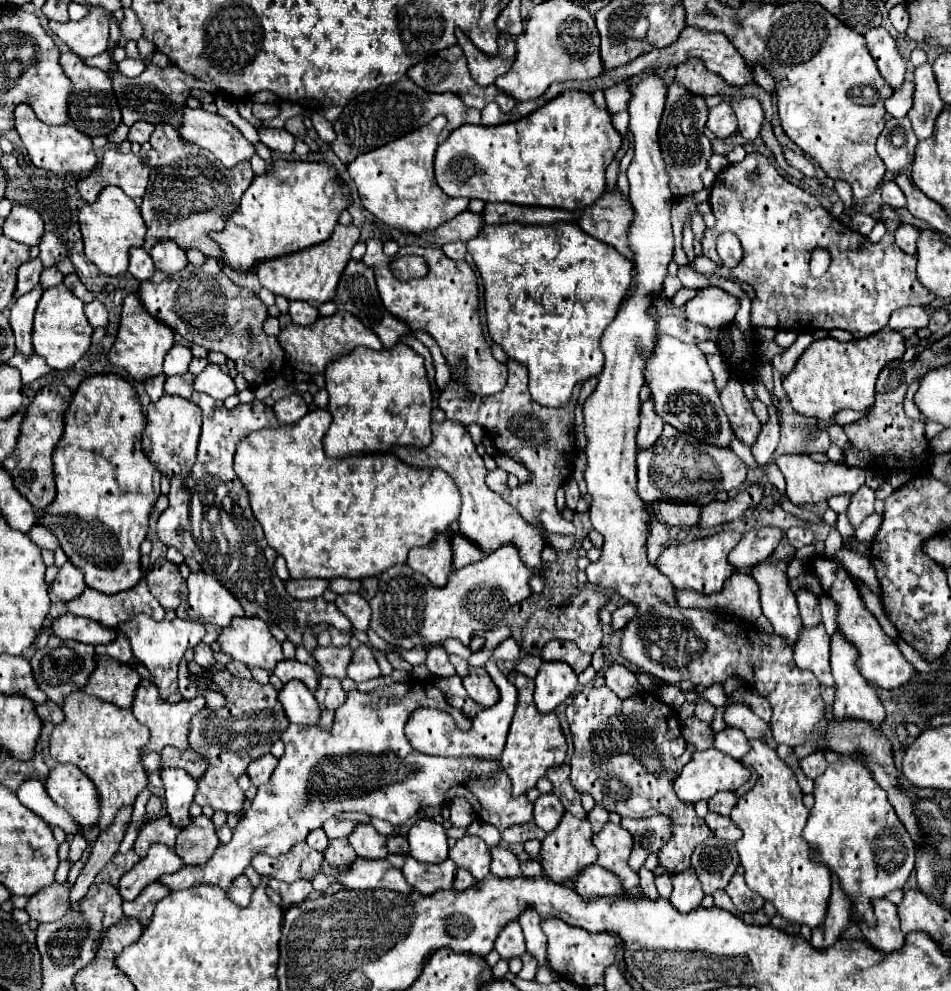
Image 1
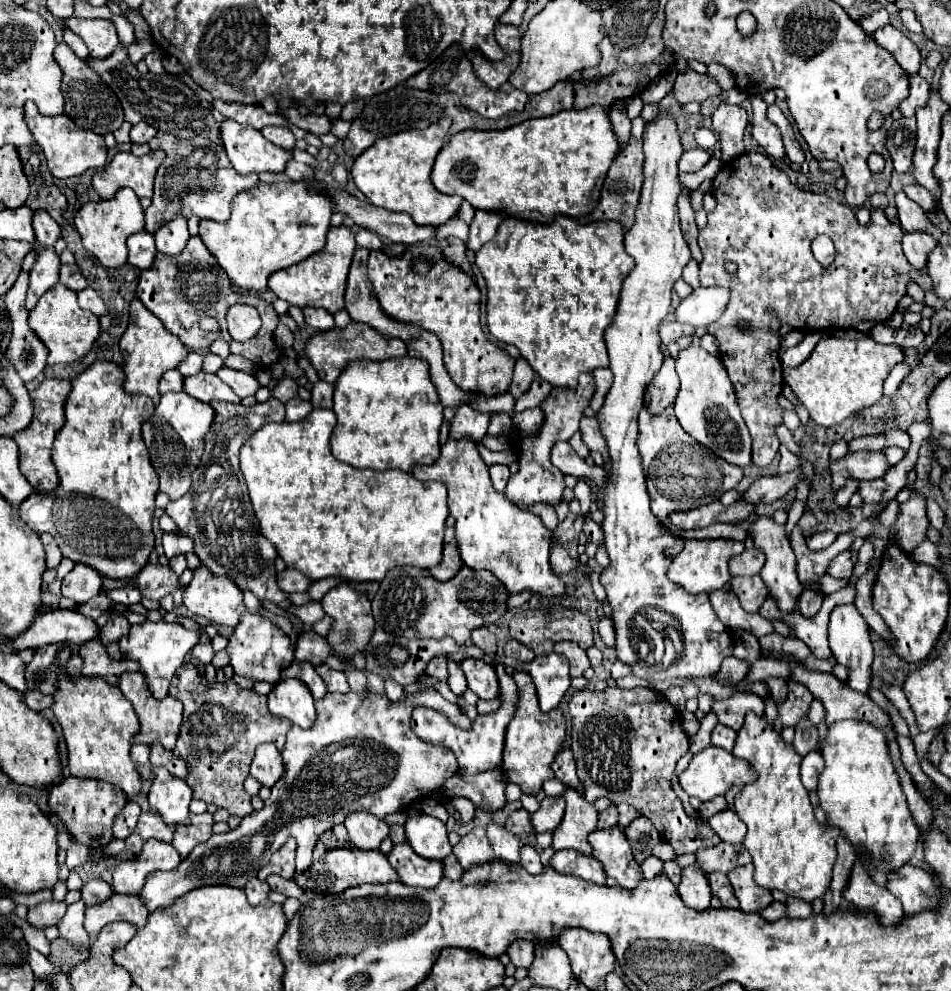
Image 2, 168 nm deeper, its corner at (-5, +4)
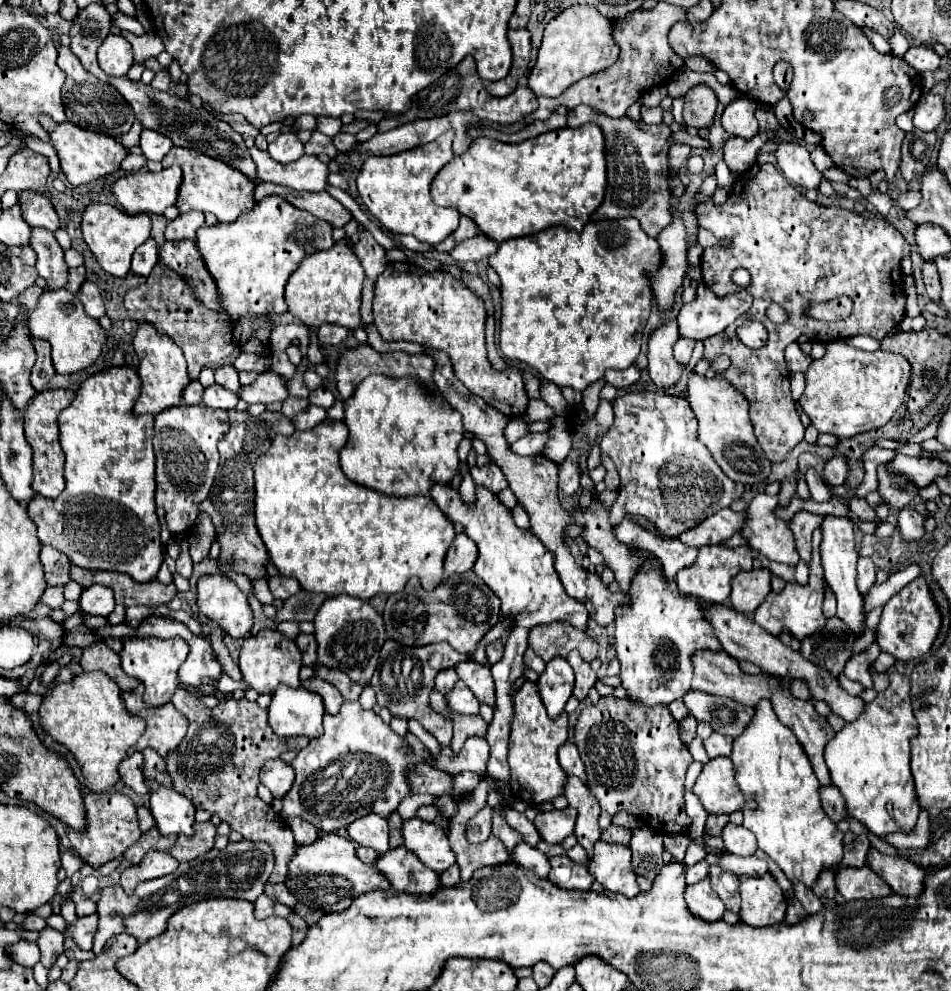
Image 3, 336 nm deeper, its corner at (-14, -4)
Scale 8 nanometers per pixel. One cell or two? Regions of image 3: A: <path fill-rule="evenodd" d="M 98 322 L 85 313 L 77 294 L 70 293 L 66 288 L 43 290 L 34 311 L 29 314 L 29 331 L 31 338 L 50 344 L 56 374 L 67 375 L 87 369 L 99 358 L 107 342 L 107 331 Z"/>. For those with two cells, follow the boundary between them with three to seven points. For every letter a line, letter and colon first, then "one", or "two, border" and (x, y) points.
A: one

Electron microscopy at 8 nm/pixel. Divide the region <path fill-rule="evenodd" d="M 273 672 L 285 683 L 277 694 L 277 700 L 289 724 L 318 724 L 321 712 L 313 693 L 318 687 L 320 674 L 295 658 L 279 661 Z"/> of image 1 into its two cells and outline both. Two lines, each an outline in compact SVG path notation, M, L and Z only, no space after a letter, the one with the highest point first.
M284 659L276 664L273 669L274 675L286 683L288 681L302 681L313 694L318 687L320 674L317 674L313 667L306 663L300 663L297 659Z
M288 681L277 694L277 700L284 709L289 724L316 725L320 719L320 708L314 694L302 681Z

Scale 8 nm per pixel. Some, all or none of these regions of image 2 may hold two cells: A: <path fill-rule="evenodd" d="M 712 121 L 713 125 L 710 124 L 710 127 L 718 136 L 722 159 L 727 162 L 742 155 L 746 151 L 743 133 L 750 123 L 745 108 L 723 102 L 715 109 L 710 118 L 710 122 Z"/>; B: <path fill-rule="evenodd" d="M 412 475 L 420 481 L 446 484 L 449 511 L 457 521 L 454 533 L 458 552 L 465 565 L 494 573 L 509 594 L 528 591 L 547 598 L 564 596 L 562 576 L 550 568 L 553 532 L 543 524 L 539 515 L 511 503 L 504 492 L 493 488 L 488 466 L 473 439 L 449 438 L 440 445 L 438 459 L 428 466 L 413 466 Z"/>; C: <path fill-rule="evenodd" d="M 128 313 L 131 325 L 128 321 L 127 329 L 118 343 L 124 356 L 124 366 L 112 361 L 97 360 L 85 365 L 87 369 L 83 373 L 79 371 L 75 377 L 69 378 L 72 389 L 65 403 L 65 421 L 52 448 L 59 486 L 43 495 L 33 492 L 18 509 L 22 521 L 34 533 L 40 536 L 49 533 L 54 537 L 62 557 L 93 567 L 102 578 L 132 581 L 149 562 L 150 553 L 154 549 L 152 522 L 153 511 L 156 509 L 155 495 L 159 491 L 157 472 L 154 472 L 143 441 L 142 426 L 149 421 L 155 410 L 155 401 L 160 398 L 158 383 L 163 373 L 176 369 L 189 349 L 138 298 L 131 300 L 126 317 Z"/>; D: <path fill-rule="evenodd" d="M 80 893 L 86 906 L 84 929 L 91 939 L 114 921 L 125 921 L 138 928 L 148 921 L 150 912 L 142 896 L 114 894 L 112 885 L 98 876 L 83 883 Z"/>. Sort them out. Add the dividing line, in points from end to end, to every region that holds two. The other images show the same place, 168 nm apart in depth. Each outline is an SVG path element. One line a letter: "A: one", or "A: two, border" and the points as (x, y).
A: one
B: one
C: two, border (122, 366), (124, 389), (132, 394), (145, 394), (154, 401)
D: two, border (114, 894), (99, 904), (86, 906)

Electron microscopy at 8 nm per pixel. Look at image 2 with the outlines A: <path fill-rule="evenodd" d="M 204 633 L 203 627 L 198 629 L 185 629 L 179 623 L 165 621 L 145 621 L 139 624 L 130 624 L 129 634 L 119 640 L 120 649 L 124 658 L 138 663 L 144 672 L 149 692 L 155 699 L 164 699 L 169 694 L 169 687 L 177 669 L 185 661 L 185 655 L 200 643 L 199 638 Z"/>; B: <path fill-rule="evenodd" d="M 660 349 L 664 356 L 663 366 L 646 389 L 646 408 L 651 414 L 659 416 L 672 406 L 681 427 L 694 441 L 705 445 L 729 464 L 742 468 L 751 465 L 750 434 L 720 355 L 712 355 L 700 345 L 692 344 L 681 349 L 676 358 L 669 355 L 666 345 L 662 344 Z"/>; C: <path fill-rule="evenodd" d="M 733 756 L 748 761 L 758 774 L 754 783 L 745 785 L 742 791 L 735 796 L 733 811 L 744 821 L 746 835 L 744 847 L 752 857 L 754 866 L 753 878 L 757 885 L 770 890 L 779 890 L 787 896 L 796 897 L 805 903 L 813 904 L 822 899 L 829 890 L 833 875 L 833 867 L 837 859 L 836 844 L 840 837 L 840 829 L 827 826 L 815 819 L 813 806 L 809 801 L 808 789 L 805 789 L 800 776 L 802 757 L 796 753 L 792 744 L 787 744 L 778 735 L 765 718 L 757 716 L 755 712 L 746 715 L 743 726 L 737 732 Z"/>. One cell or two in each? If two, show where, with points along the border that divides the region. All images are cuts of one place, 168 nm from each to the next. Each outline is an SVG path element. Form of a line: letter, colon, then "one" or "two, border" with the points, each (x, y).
A: one
B: two, border (674, 358), (675, 372), (679, 379), (679, 385), (672, 406)
C: one

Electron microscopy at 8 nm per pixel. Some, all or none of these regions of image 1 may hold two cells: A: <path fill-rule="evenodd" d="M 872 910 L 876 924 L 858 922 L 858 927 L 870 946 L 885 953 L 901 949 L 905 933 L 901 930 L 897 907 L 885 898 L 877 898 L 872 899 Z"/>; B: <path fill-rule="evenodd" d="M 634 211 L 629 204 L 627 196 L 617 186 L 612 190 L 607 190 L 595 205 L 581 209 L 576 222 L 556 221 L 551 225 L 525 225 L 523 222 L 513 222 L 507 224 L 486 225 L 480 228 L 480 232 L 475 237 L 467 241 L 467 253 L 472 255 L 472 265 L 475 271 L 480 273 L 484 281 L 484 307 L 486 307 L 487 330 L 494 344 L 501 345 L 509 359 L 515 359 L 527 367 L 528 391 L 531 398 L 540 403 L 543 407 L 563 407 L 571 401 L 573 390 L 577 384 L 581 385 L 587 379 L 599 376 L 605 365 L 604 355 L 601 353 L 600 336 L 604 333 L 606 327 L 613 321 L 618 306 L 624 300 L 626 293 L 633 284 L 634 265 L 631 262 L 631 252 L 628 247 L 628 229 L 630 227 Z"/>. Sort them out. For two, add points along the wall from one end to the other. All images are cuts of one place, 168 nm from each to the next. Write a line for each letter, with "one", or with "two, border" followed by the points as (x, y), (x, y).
A: one
B: two, border (574, 222), (595, 238), (610, 244), (630, 260)

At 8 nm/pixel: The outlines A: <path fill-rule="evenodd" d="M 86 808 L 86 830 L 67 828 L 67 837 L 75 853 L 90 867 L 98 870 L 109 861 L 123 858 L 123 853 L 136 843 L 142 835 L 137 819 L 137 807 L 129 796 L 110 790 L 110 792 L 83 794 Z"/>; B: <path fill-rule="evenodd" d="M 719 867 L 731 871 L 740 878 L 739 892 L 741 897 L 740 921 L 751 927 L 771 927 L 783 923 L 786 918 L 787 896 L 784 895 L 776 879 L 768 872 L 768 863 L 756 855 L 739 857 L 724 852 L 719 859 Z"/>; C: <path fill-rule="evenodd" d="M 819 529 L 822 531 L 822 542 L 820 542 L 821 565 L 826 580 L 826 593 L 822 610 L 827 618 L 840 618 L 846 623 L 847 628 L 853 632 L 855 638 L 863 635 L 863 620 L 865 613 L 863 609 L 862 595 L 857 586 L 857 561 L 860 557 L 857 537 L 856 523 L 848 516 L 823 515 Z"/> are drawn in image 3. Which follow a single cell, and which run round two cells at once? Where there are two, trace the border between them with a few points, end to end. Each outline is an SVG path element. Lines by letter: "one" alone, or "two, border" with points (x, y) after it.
A: one
B: two, border (767, 872), (760, 876), (739, 876)
C: two, border (829, 585), (836, 598), (836, 616)

